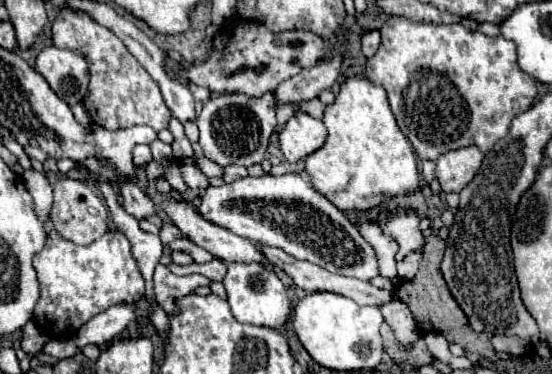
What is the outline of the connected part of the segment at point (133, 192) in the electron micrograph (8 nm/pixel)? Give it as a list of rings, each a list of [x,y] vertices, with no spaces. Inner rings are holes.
[[[120,181],[118,193],[122,195],[124,211],[134,215],[136,219],[144,219],[154,213],[154,203],[144,195],[144,191],[140,191],[140,187],[136,183]],[[146,209],[148,209],[148,213],[146,213]]]

